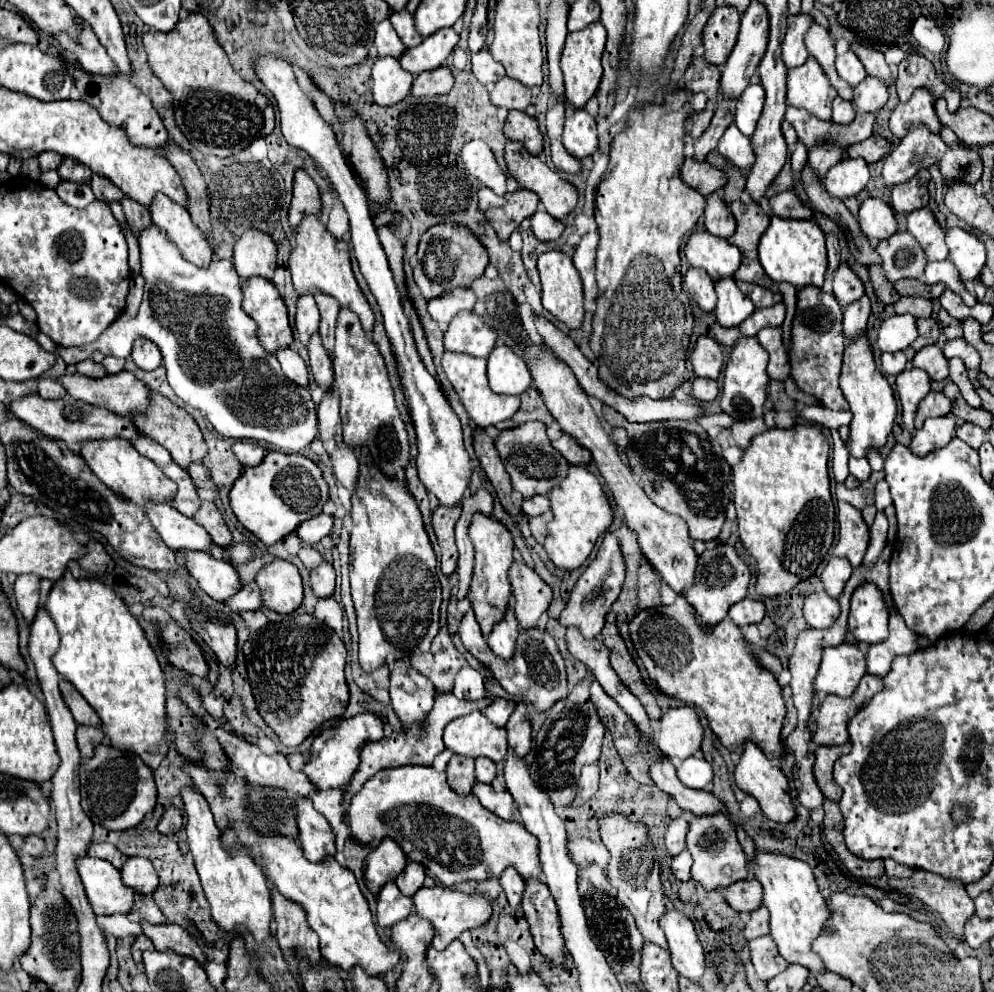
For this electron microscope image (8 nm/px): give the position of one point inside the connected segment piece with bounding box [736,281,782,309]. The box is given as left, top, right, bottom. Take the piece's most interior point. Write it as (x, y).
(761, 297)

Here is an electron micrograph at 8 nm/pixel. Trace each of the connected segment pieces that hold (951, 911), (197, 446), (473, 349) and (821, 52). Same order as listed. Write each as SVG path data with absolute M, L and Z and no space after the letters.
M916 871L910 879L888 879L888 885L896 891L902 891L902 893L908 893L916 899L920 899L922 903L928 903L930 909L938 911L940 917L944 919L948 931L964 941L964 925L966 921L974 915L974 901L968 897L966 889L964 889L964 883L960 881L952 881L952 879L944 879L942 875L936 875L936 873L928 873L928 871Z
M152 393L148 415L146 415L146 417L136 417L136 419L134 419L134 425L136 425L136 429L138 429L140 433L144 433L144 435L148 435L150 439L154 439L154 441L158 441L160 445L164 445L164 447L170 451L172 459L174 459L182 469L186 469L190 463L200 463L200 461L206 457L206 453L208 453L208 447L206 447L206 443L204 443L204 439L202 439L200 427L198 427L198 423L194 421L194 417L192 417L188 411L180 409L178 405L174 405L170 399L166 399L166 397L160 395L160 393Z
M462 311L444 333L444 347L450 353L464 353L486 359L494 349L496 333L472 311Z
M812 23L808 33L804 35L804 43L806 43L806 49L808 49L810 57L814 57L820 63L826 77L830 79L830 85L838 91L838 95L842 99L852 99L852 87L848 87L848 83L842 85L842 79L836 73L836 67L834 67L836 53L834 53L834 45L830 41L828 31L822 25Z

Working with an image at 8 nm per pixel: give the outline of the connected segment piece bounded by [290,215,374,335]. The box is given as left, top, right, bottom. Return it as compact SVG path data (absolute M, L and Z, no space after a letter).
M312 215L304 223L300 223L300 229L296 229L296 241L298 245L296 249L292 249L290 255L290 273L292 273L292 283L296 293L302 297L320 291L324 295L334 297L342 307L354 311L360 317L364 331L370 335L374 329L374 313L354 279L348 245L344 241L336 241L328 233L328 229L320 223L320 219L312 219Z

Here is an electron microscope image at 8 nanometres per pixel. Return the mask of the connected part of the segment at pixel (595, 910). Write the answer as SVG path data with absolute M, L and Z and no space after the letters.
M586 865L584 869L578 871L578 891L582 897L586 921L590 927L590 937L604 953L612 971L618 971L626 959L632 959L632 955L642 951L642 945L644 945L642 933L638 931L632 913L618 901L616 889L612 887L606 873L598 865Z

